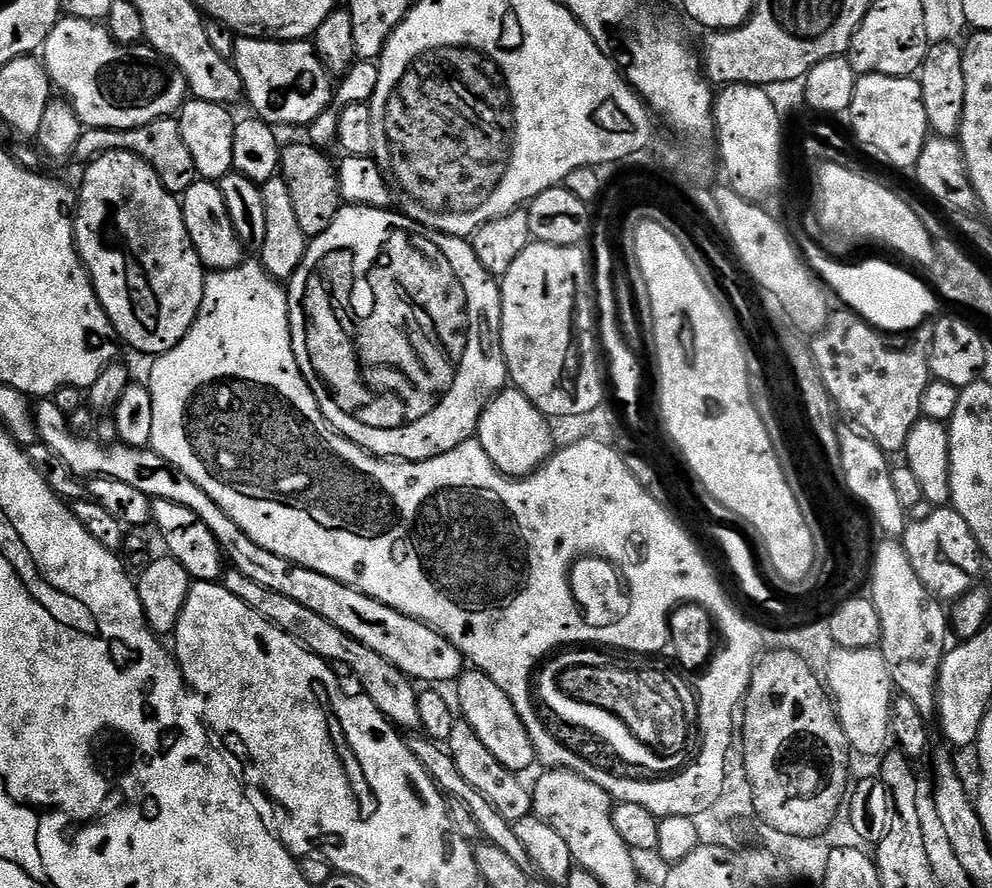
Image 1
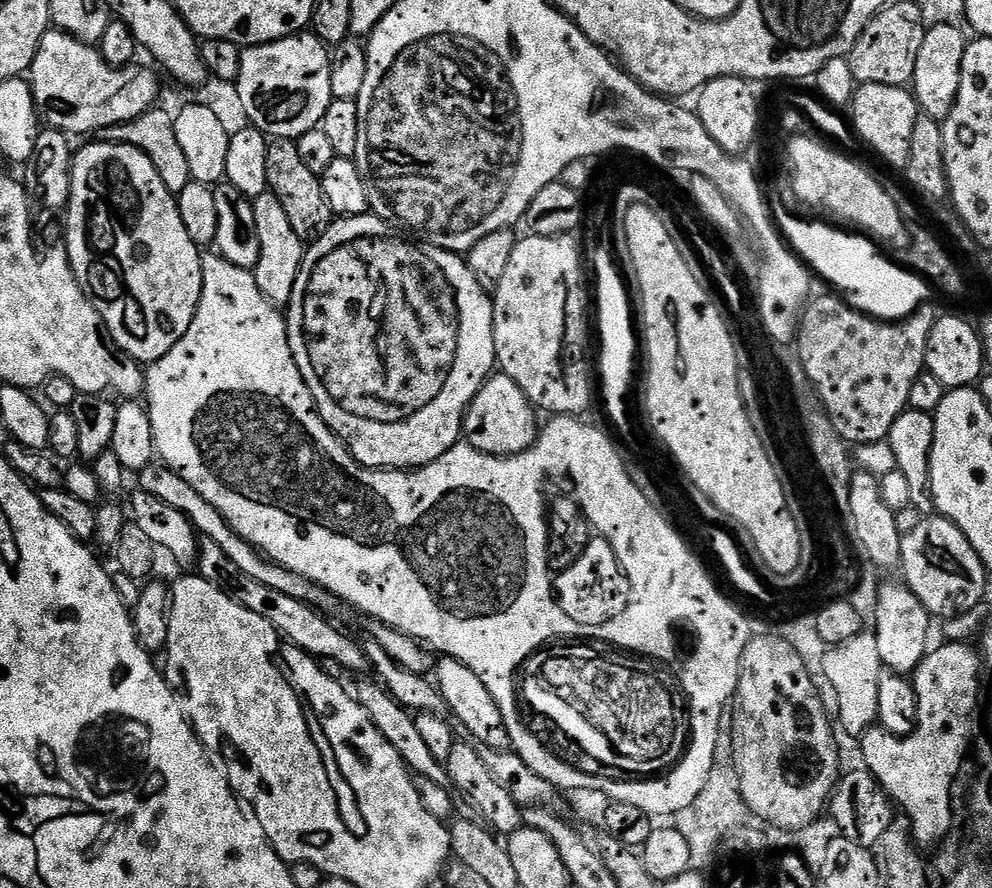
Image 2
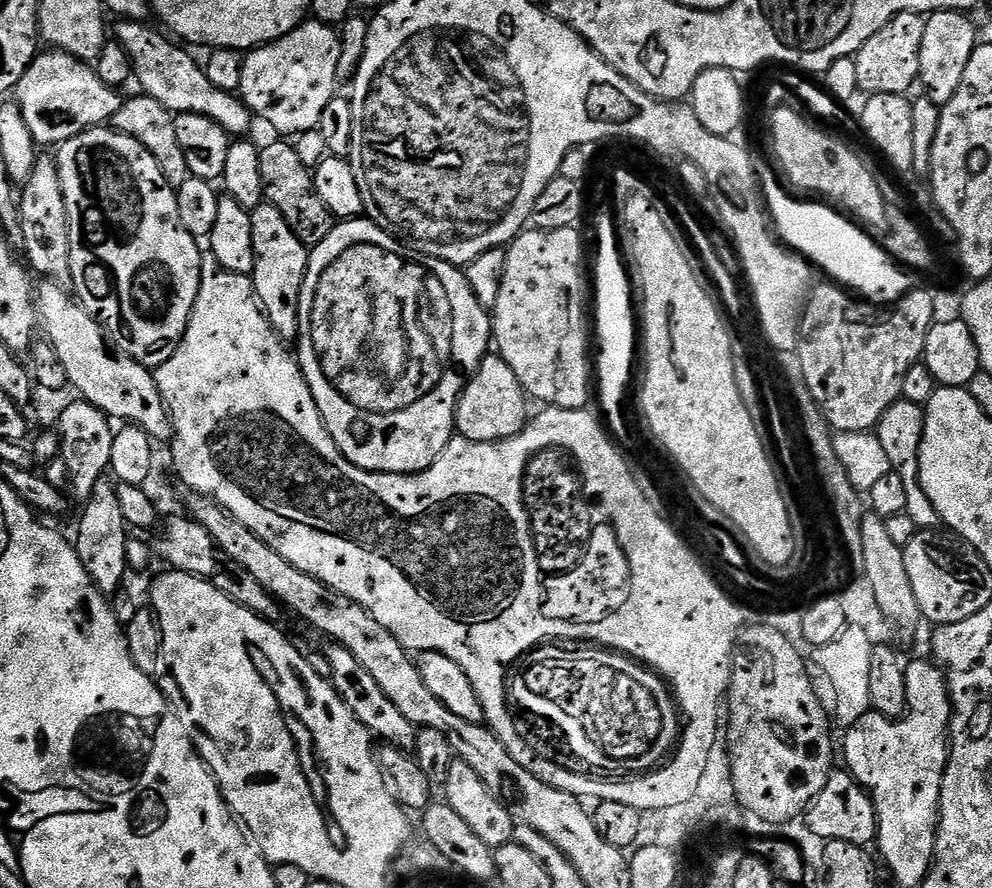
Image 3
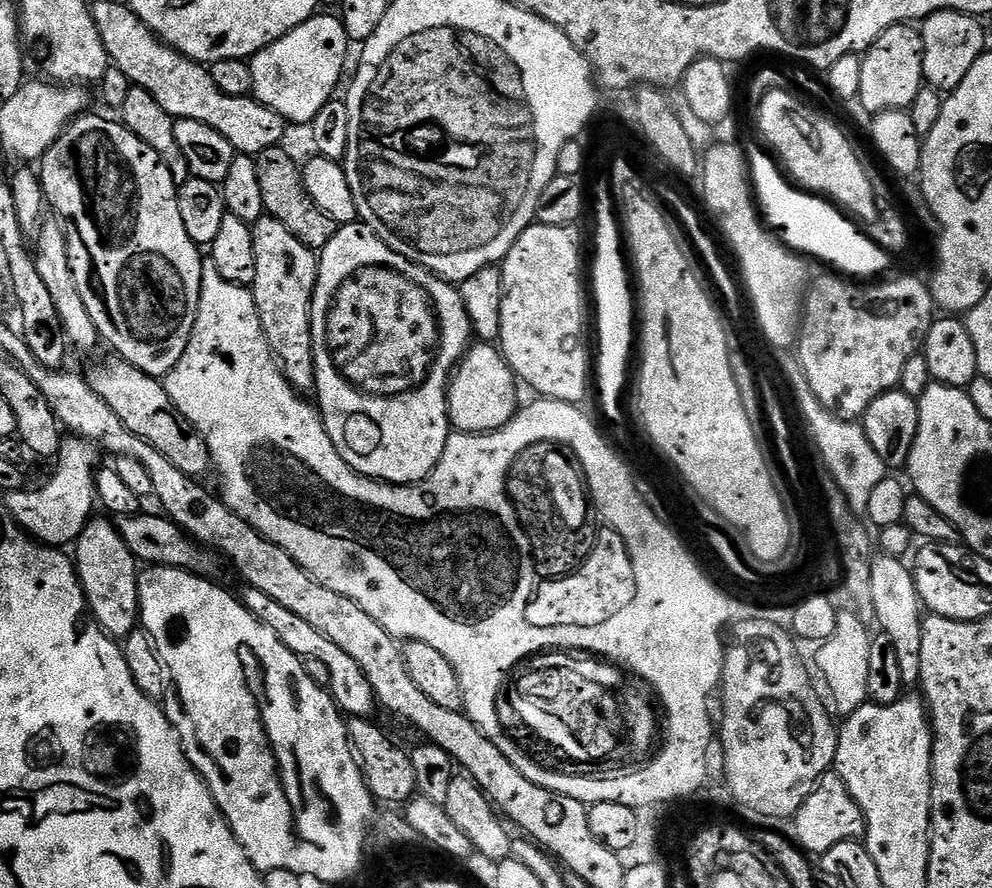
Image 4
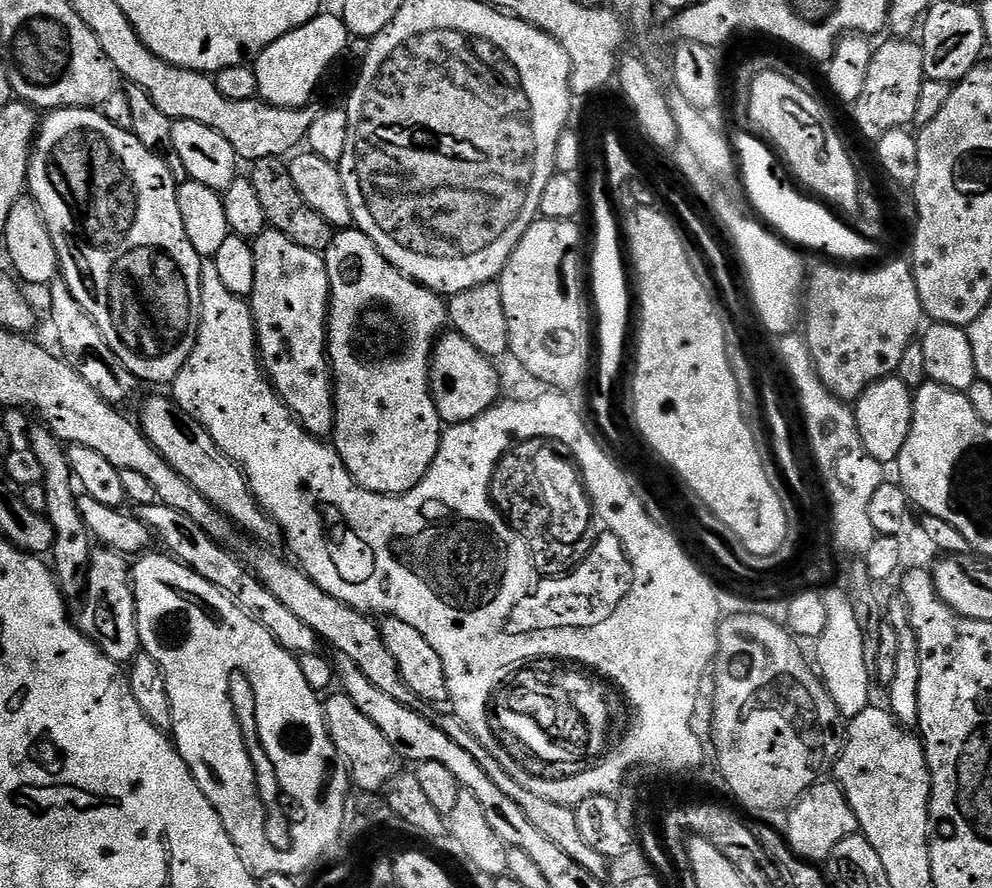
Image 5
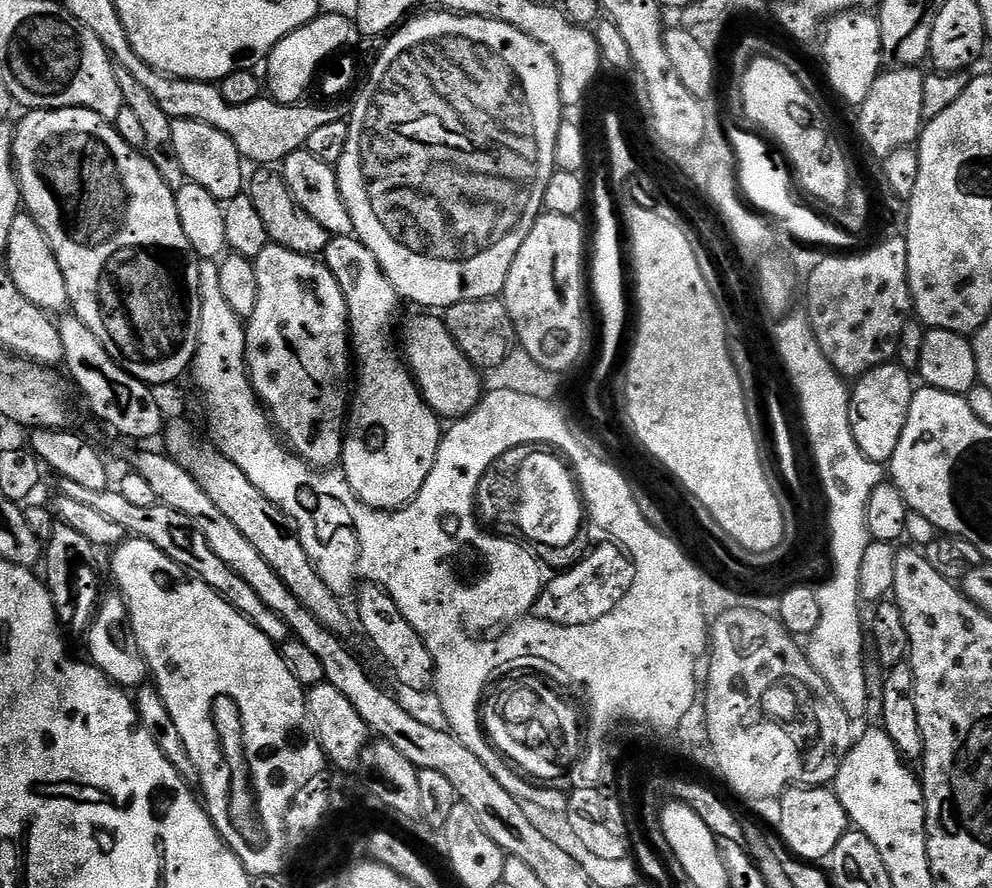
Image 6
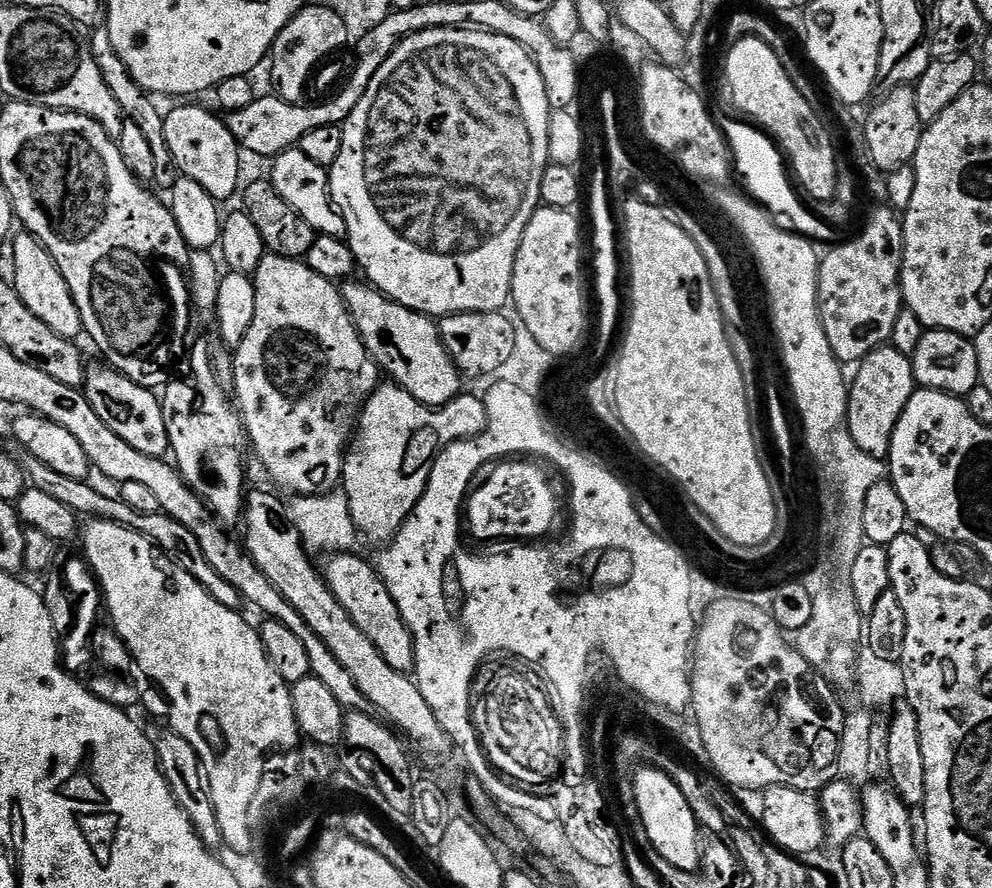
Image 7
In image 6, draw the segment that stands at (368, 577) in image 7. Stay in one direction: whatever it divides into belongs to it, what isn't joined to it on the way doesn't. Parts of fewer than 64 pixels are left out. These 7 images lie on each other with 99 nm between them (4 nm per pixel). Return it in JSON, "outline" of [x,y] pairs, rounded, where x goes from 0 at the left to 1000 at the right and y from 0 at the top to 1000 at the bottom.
{"outline":[[[370,655],[364,657],[362,659],[363,668],[359,671],[359,694],[358,697],[361,699],[363,697],[363,703],[365,706],[367,706],[367,712],[369,715],[371,715],[371,721],[373,724],[376,725],[377,729],[379,729],[379,734],[381,738],[384,739],[385,742],[388,743],[389,747],[391,747],[391,752],[393,756],[396,757],[397,760],[399,760],[399,766],[401,769],[404,770],[407,775],[412,775],[415,779],[427,779],[436,774],[439,764],[440,764],[440,747],[438,745],[435,738],[433,736],[433,732],[429,732],[429,723],[425,723],[425,718],[421,714],[421,709],[417,709],[417,705],[413,705],[413,700],[409,700],[409,696],[405,696],[405,687],[401,687],[401,682],[397,678],[397,673],[393,673],[391,671],[391,666],[389,666],[387,662],[384,662],[381,658],[373,658]]]}

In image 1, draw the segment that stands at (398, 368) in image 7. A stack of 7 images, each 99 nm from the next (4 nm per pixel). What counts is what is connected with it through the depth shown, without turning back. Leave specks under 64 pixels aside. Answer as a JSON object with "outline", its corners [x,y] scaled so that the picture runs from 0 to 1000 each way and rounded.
{"outline":[[[518,435],[501,441],[499,448],[488,458],[479,490],[486,507],[494,511],[494,520],[498,520],[507,536],[533,536],[545,523],[549,523],[558,508],[552,470],[545,466],[538,453],[534,453],[534,448],[530,448],[530,444],[526,444]]]}

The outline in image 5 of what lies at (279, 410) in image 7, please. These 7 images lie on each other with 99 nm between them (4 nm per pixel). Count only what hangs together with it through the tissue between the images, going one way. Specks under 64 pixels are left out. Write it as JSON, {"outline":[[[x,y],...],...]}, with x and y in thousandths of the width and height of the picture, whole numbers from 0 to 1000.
{"outline":[[[270,257],[264,265],[253,271],[253,277],[256,282],[256,327],[252,334],[252,346],[254,348],[254,360],[258,365],[258,391],[263,411],[270,427],[273,428],[274,436],[278,438],[278,443],[285,450],[286,457],[292,461],[295,468],[301,473],[302,479],[315,491],[334,492],[335,482],[339,479],[339,452],[335,435],[335,416],[329,398],[331,395],[331,333],[335,328],[331,316],[331,305],[327,298],[327,289],[317,282],[308,282],[308,277],[300,277],[300,273],[292,273],[292,268],[288,268],[288,264],[284,264],[275,257]]]}

